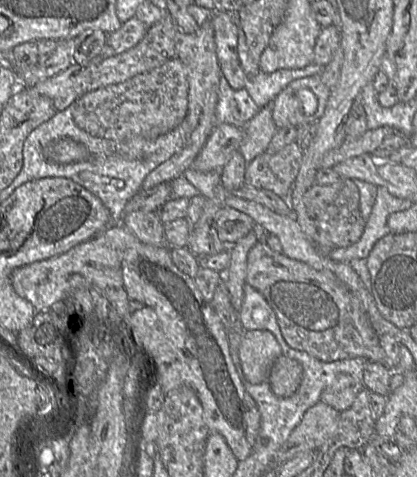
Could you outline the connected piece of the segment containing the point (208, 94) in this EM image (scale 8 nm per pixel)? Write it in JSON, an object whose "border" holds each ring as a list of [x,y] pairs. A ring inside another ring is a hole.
{"border":[[[210,19],[198,27],[196,32],[187,34],[177,31],[174,37],[176,58],[187,69],[188,77],[188,111],[183,121],[170,132],[178,131],[181,137],[181,149],[154,168],[144,179],[141,190],[148,190],[153,186],[170,182],[192,166],[209,135],[216,127],[216,108],[218,104],[218,91],[221,79],[221,67],[216,53],[214,29]]]}

